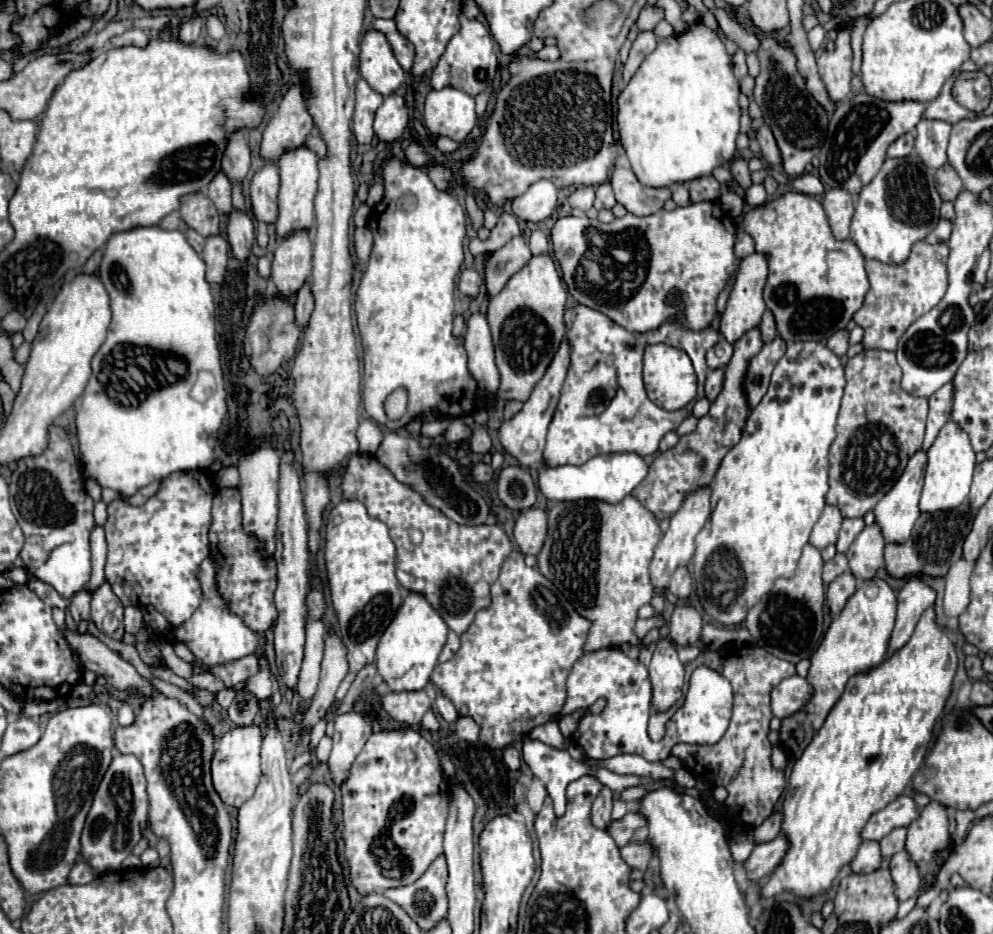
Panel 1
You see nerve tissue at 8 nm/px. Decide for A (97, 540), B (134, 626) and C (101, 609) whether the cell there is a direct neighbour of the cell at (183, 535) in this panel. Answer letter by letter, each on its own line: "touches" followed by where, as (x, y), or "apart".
A: touches (106, 552)
B: touches (133, 605)
C: touches (115, 593)

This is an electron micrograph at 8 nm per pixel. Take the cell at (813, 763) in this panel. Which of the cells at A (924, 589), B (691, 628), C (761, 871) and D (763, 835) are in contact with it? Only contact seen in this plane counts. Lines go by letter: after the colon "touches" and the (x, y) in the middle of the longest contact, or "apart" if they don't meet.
A: touches (913, 631)
B: apart
C: touches (783, 857)
D: touches (783, 818)

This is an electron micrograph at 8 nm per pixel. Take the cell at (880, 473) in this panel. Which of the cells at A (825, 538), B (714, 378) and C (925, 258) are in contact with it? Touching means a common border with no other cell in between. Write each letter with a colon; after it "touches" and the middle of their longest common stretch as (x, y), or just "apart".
A: touches (838, 507)
B: apart
C: touches (880, 348)

